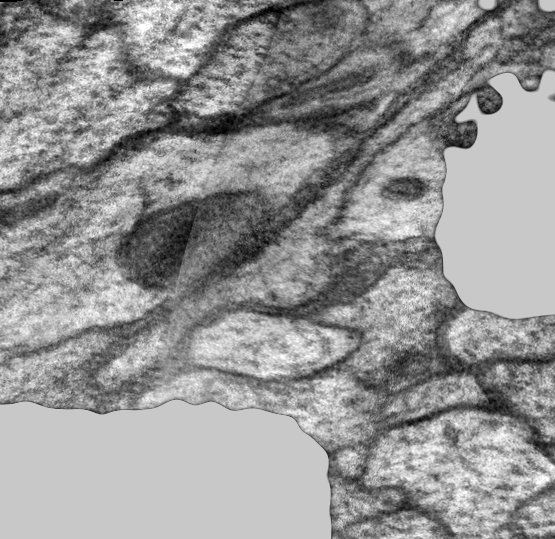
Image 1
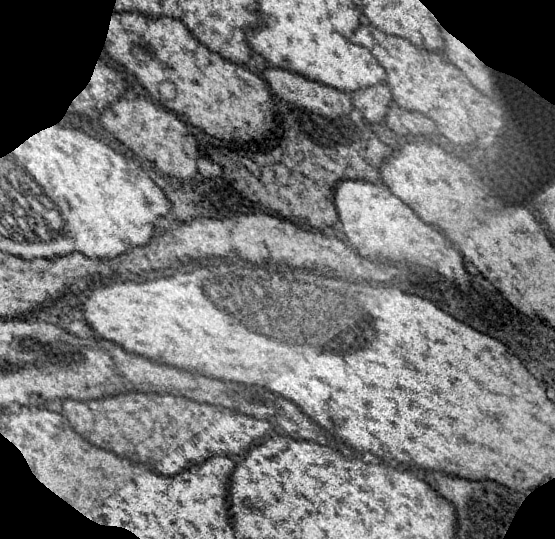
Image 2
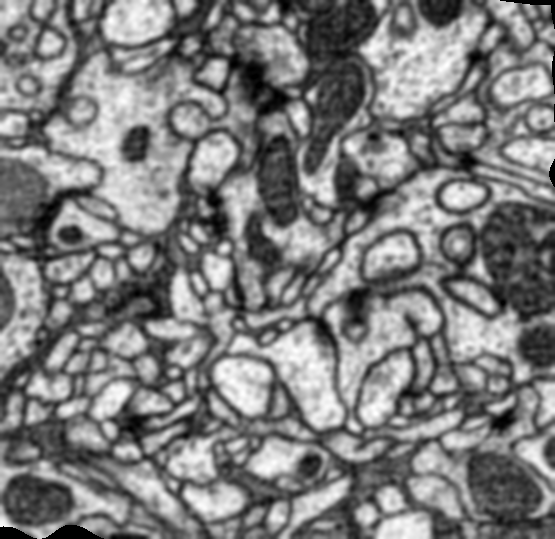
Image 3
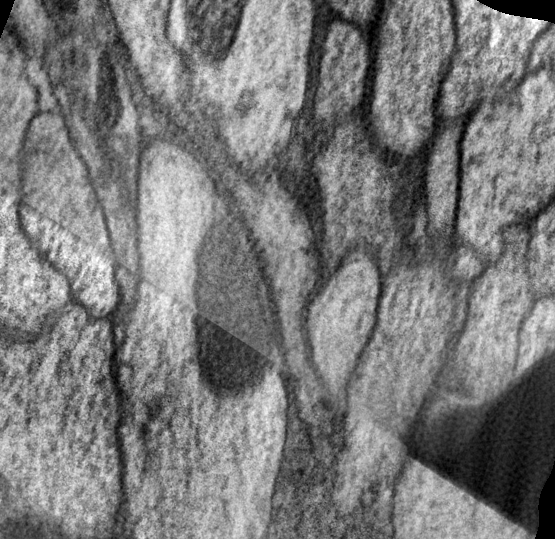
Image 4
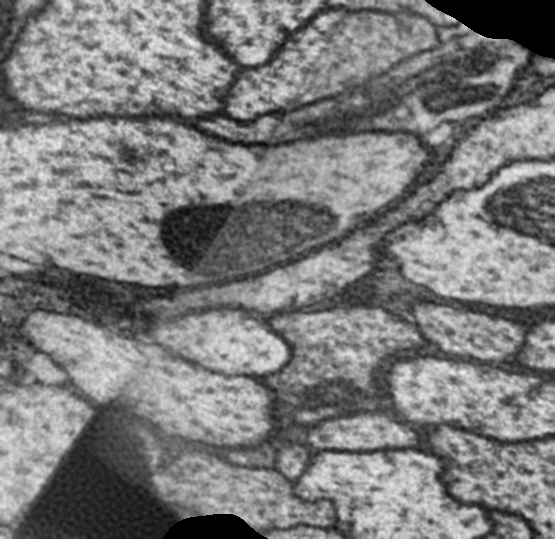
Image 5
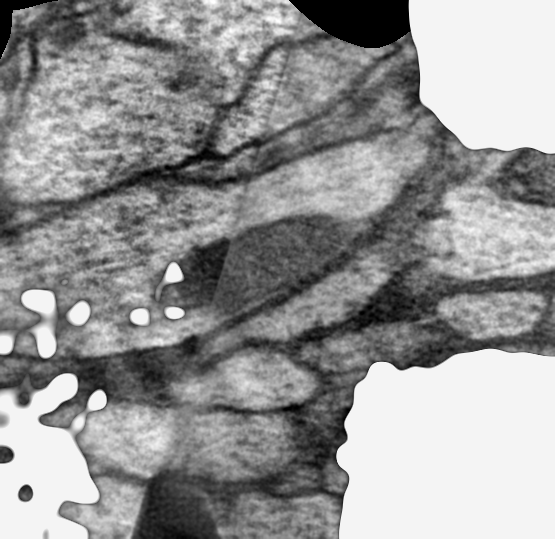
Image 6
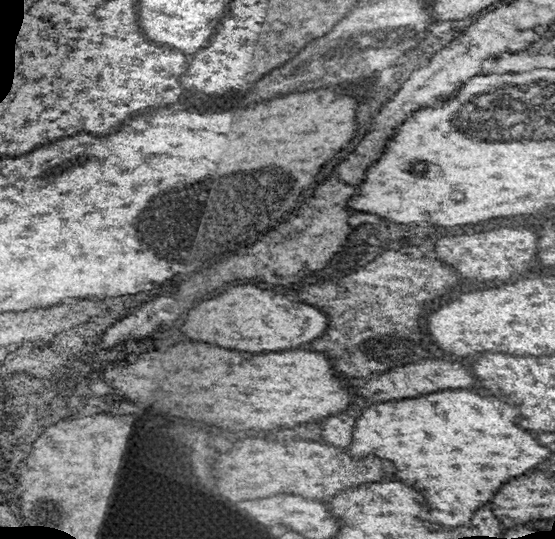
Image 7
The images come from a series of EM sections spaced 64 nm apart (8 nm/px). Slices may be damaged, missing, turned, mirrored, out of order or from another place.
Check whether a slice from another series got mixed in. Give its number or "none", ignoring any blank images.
3

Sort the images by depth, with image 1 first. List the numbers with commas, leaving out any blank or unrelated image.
1, 7, 4, 5, 6, 2

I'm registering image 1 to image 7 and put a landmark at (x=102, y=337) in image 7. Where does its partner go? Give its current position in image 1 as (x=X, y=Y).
(x=106, y=369)

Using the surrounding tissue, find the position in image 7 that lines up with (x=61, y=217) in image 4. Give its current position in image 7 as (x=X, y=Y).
(x=271, y=22)

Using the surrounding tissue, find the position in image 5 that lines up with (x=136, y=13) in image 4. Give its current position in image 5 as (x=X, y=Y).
(x=527, y=125)

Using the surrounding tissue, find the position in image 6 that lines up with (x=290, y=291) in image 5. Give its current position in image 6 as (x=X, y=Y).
(x=313, y=316)

